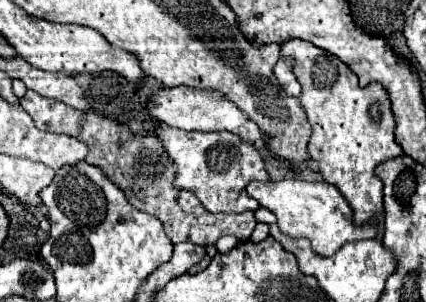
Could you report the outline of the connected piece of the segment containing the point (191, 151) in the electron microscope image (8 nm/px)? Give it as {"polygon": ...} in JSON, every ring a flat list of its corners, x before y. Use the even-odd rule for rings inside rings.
{"polygon":[[166,125,166,139,162,147,170,161,176,167,174,187,192,191,200,203,212,213,244,213,256,211,258,201,246,195,246,185,250,181,266,181,268,173,264,171,262,157,256,153,254,145,240,141,232,133,196,133,172,129],[220,161,220,165,218,165]]}

